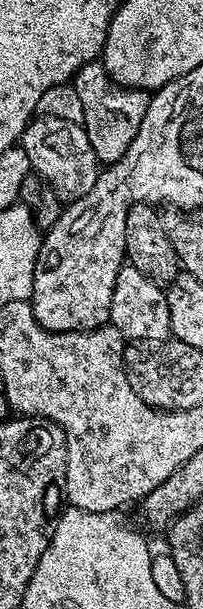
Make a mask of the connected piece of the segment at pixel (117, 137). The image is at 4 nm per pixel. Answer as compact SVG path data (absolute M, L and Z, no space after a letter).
M101 61L86 62L77 73L74 74L72 84L79 93L83 102L84 120L82 126L88 136L88 142L92 144L99 163L112 166L123 158L128 145L135 138L148 110L151 95L145 90L132 89L130 87L117 87Z

